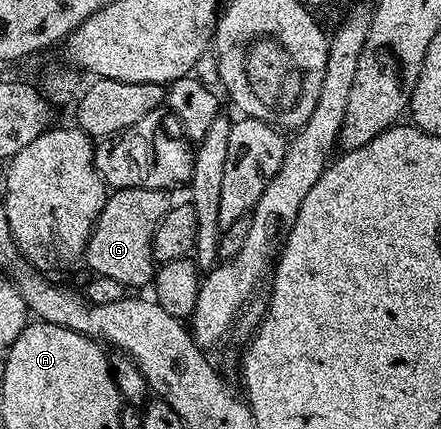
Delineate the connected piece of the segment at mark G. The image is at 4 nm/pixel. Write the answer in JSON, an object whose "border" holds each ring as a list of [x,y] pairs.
{"border":[[[116,188],[108,195],[95,228],[91,231],[85,253],[85,264],[92,268],[90,271],[94,275],[114,278],[127,290],[143,290],[139,288],[145,287],[146,284],[148,287],[154,281],[157,261],[153,254],[153,234],[173,203],[172,197],[167,196],[170,195],[161,188]]]}

